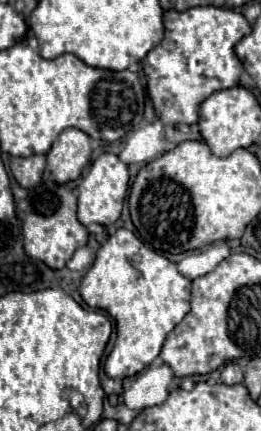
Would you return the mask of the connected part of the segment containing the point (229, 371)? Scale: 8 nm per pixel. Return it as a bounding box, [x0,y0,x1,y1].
[221,363,243,385]

